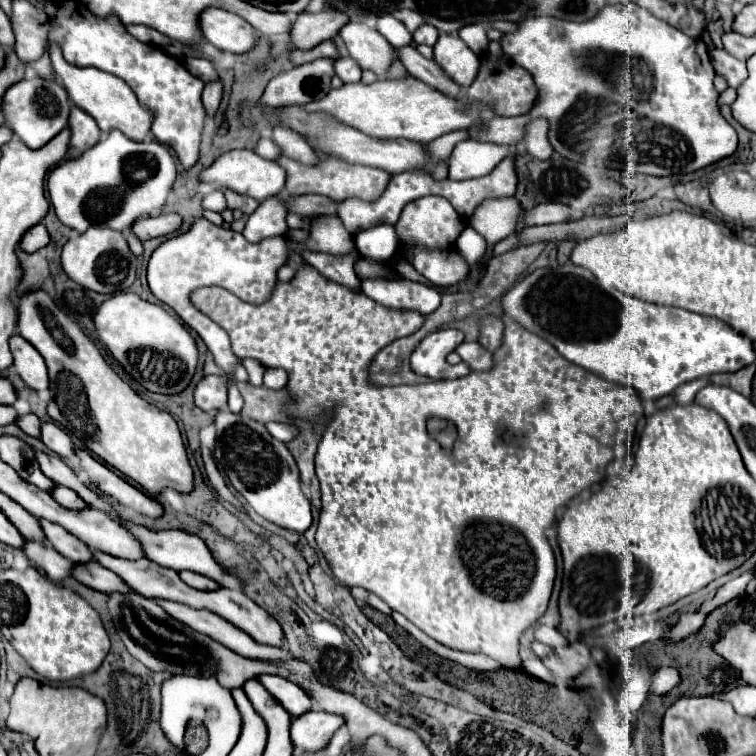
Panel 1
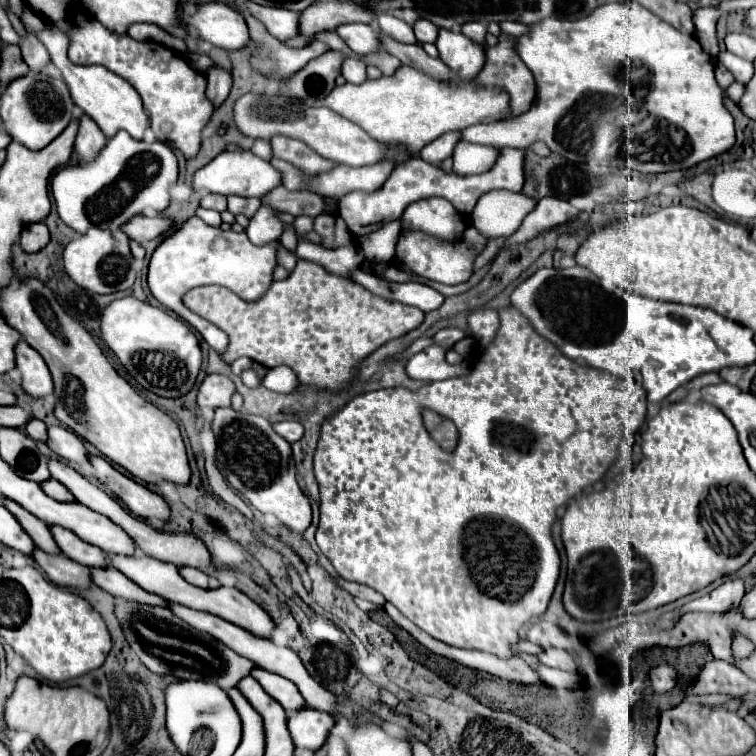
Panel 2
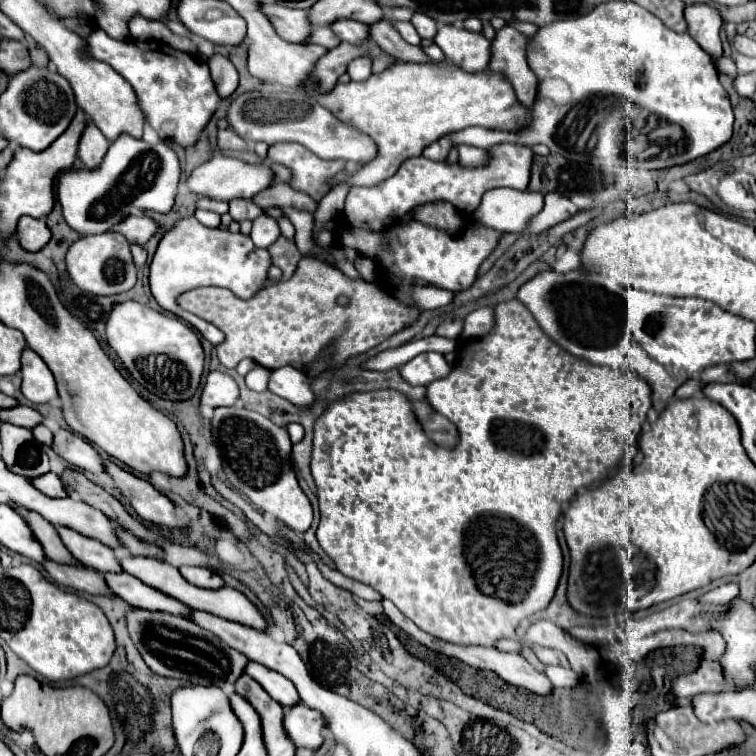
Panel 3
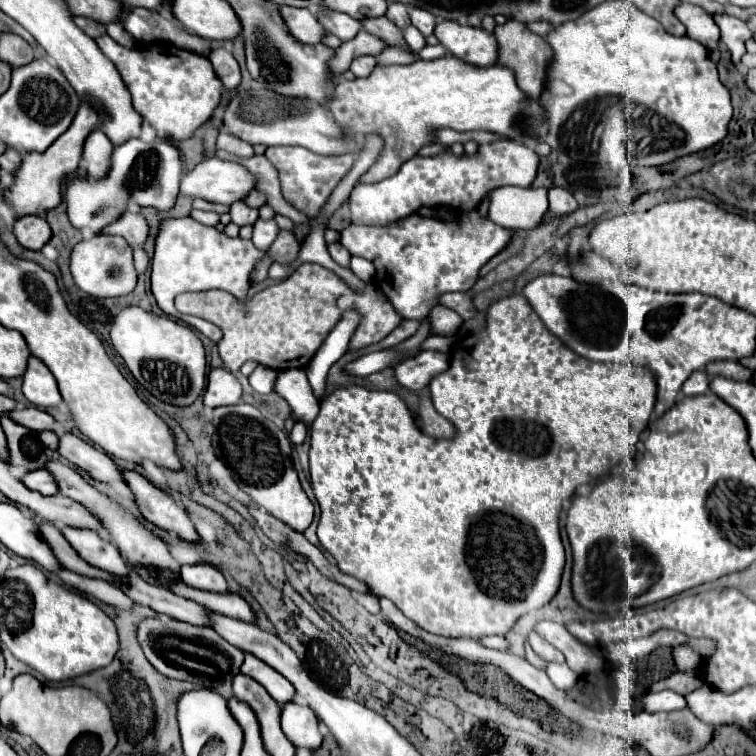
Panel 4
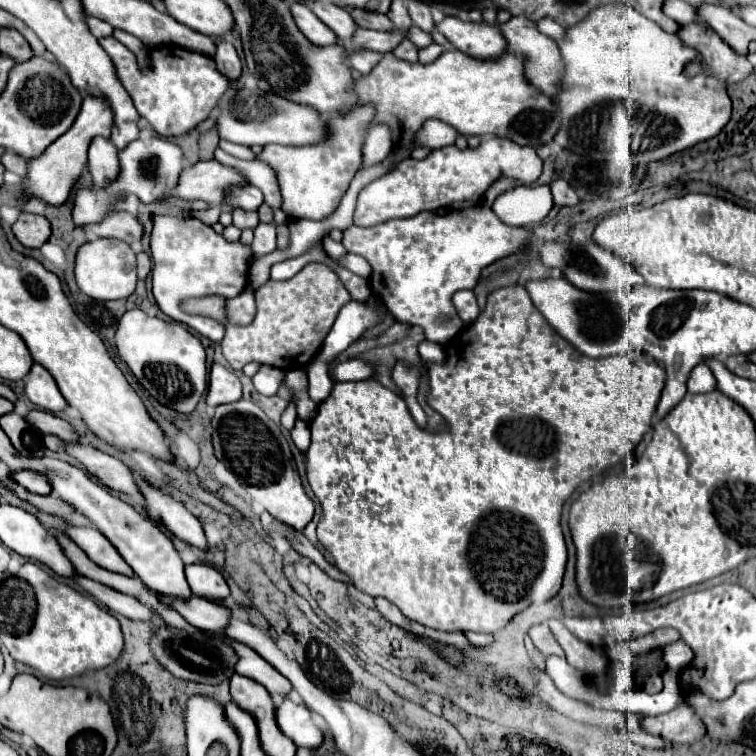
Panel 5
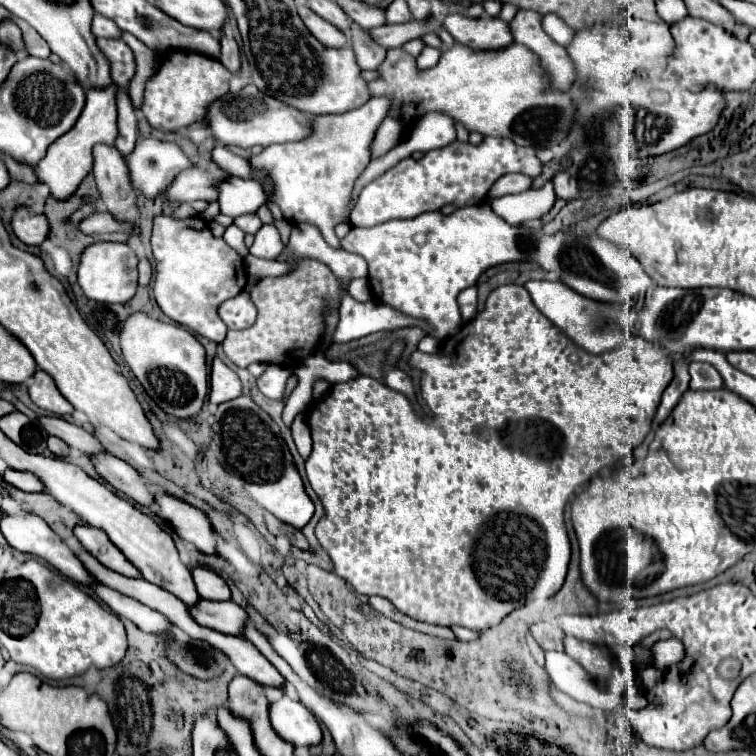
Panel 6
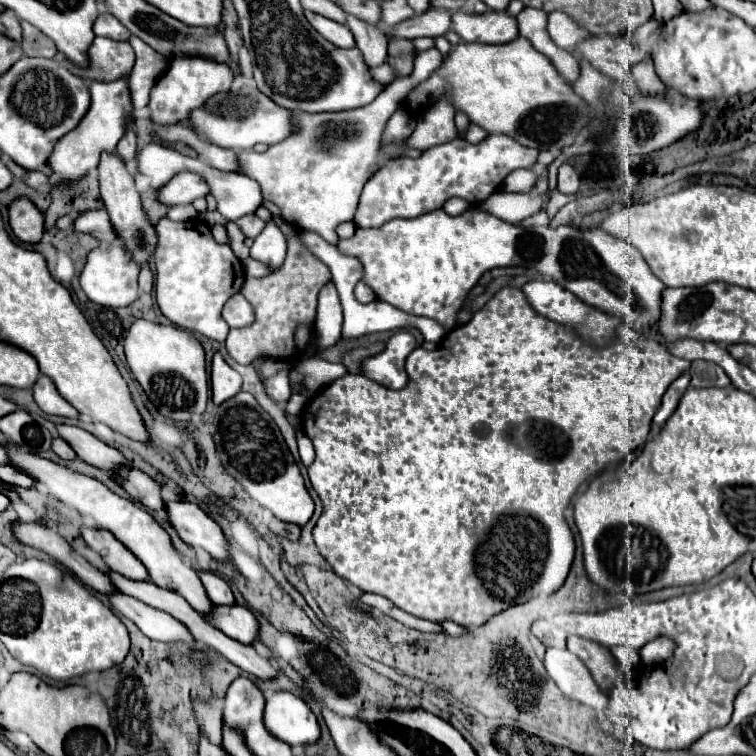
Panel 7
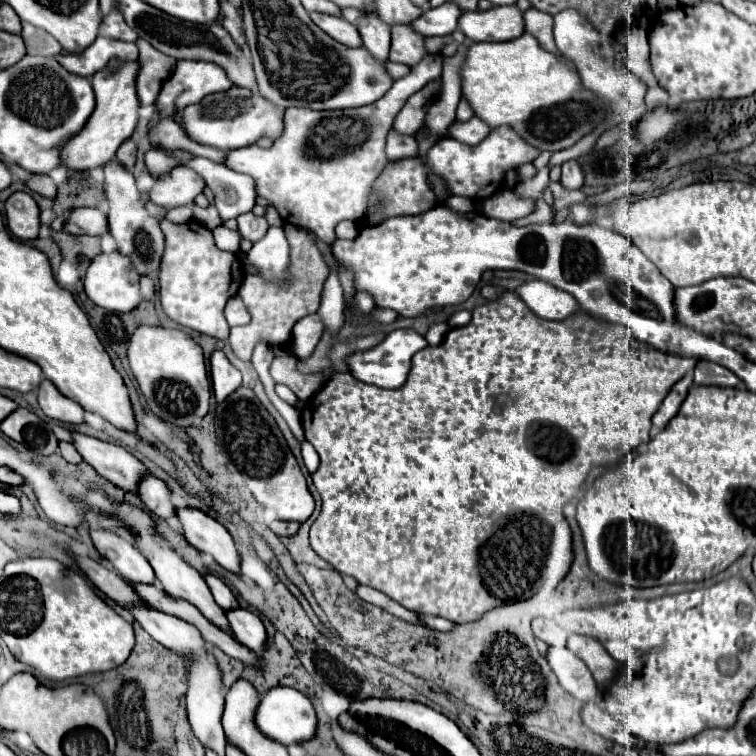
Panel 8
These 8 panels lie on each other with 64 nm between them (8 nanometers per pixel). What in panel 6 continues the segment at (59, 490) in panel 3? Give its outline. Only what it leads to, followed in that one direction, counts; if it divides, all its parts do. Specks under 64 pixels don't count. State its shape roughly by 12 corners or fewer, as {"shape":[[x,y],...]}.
{"shape":[[6,468],[4,480],[24,492],[44,490],[34,474]]}

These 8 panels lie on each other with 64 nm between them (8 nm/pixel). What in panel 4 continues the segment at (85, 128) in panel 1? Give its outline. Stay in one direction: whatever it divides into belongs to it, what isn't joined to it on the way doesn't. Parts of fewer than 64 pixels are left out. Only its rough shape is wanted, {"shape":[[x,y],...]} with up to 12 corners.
{"shape":[[102,130],[84,144],[88,176],[100,180],[110,170],[114,144]]}

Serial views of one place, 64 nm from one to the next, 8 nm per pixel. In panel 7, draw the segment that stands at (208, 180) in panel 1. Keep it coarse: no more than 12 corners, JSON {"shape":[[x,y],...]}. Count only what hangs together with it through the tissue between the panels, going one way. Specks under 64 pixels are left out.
{"shape":[[178,172],[158,200],[166,206],[192,204],[210,192],[196,172]]}

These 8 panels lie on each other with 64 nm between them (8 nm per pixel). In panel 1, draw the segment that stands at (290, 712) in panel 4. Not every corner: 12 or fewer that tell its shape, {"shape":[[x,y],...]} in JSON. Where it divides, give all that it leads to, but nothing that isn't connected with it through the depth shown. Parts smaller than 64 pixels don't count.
{"shape":[[306,712],[290,724],[292,744],[318,752],[342,716]]}

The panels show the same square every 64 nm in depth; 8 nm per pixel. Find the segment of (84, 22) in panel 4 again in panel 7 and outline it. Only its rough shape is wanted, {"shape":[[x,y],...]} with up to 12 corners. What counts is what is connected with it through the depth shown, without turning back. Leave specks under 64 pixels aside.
{"shape":[[110,12],[98,16],[96,36],[128,40],[130,30]]}

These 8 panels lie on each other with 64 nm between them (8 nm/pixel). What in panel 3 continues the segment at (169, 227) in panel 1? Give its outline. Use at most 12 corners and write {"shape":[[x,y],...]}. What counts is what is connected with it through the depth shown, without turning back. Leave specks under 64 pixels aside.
{"shape":[[128,216],[112,230],[144,246],[158,224],[148,216]]}

